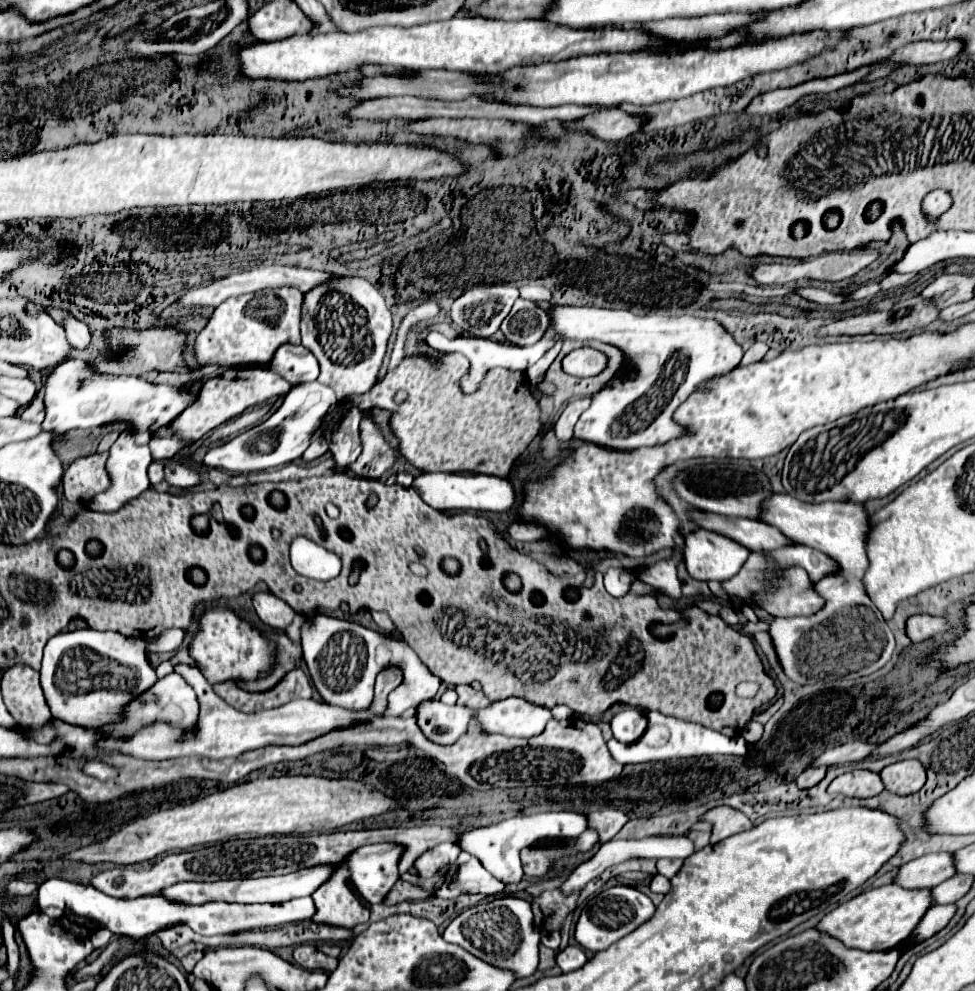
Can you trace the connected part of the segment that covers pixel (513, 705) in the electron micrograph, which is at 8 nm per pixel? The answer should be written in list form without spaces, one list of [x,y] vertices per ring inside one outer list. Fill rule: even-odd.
[[[509,697],[491,703],[479,711],[479,721],[487,733],[501,733],[509,737],[535,737],[543,731],[551,713],[547,707],[531,705],[525,699]]]

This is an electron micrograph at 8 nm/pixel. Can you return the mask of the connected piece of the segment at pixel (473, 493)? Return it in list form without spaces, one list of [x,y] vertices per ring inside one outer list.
[[[421,473],[413,481],[413,489],[421,495],[421,499],[433,509],[491,509],[491,511],[509,511],[515,503],[515,491],[507,479],[493,475],[473,475],[473,477],[457,477],[459,473]]]

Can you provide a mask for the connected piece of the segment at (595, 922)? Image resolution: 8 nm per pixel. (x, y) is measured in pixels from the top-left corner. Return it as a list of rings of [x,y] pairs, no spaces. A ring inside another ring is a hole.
[[[615,885],[591,897],[581,909],[581,915],[577,921],[577,943],[591,953],[605,951],[609,945],[613,945],[615,941],[623,939],[625,935],[635,931],[639,925],[649,921],[653,913],[655,913],[655,905],[645,893],[641,893],[639,889],[631,885]]]

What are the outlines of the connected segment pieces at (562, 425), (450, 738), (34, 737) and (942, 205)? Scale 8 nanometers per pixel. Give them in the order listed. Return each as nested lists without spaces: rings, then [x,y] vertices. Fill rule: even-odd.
[[[581,399],[581,401],[571,401],[565,411],[561,413],[561,417],[555,423],[555,435],[559,441],[569,441],[573,437],[573,425],[577,421],[577,415],[581,415],[583,409],[587,409],[589,399]]]
[[[423,701],[417,707],[417,719],[419,727],[431,739],[439,745],[451,745],[463,731],[467,731],[469,719],[473,711],[459,705],[445,705],[441,701]]]
[[[51,723],[47,727],[41,727],[39,731],[27,731],[27,737],[39,745],[51,745],[57,739],[57,731],[55,727],[51,727]]]
[[[935,189],[927,193],[922,203],[922,209],[927,217],[936,219],[952,205],[952,198],[946,190]]]

